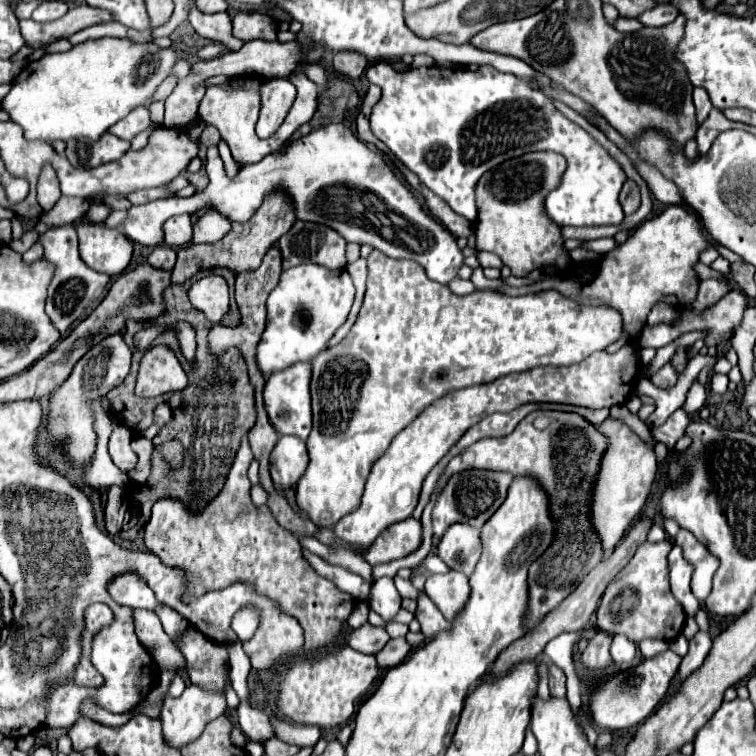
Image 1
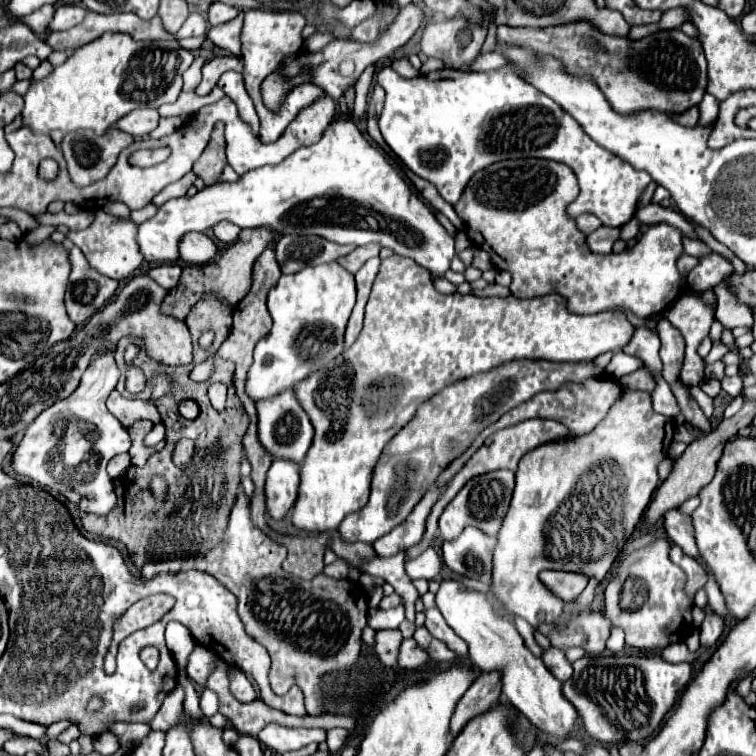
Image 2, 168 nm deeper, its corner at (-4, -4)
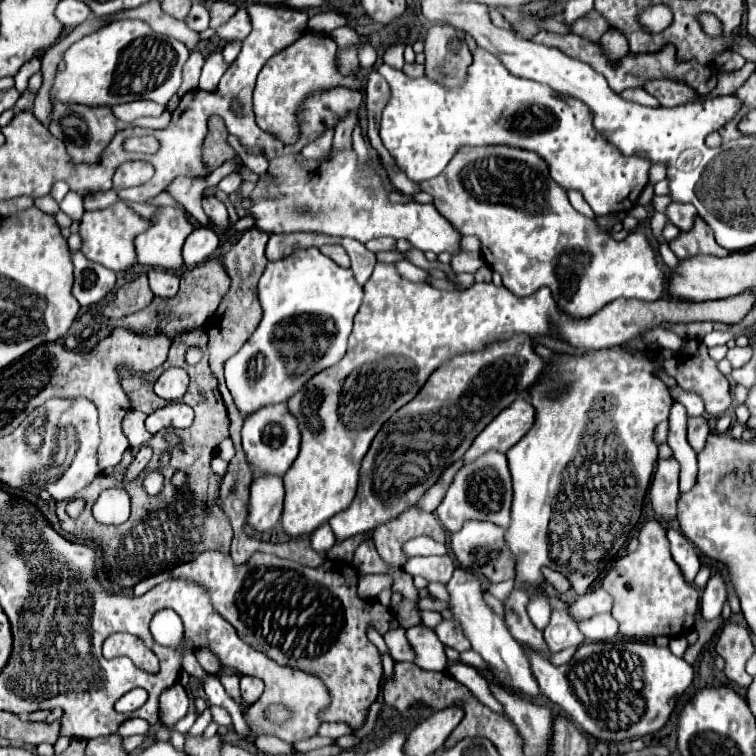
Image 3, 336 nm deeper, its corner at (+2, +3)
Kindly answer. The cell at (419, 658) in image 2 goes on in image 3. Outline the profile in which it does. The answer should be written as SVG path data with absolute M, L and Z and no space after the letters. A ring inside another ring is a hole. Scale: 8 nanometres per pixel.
M417 625L407 631L409 643L415 649L415 665L427 669L427 671L443 671L447 667L447 655L445 655L445 645L435 637L435 631Z

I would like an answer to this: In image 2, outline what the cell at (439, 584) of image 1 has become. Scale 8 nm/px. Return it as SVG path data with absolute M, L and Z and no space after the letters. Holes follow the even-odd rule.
M443 580L439 592L435 594L437 608L441 610L447 624L461 636L469 646L469 660L483 672L501 672L503 694L509 702L529 718L529 722L543 734L551 738L565 740L571 736L577 720L575 706L561 694L561 682L549 674L541 658L535 658L523 644L515 624L499 614L495 614L489 598L483 592L467 590L455 580Z

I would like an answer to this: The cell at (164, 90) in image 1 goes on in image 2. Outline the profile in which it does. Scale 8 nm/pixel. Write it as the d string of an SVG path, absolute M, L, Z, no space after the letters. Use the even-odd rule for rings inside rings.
M195 58L193 64L187 68L187 72L183 74L183 90L191 92L193 86L197 86L201 82L201 66L205 64L205 58Z

